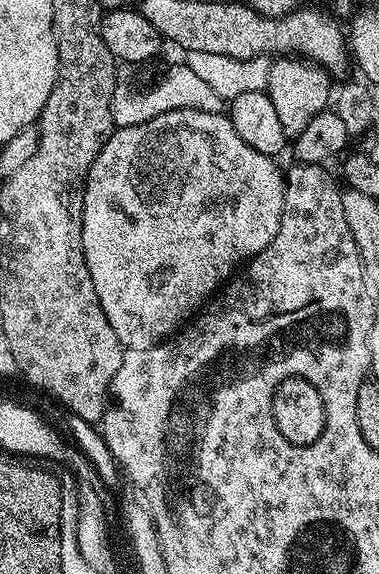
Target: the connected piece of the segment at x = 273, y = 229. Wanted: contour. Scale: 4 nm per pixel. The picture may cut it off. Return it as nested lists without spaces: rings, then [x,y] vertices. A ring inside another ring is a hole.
[[[174,110],[153,116],[153,120],[145,120],[145,124],[120,126],[112,130],[109,140],[105,140],[101,152],[97,152],[97,160],[93,160],[87,173],[87,183],[83,189],[81,244],[89,276],[93,276],[93,288],[97,288],[97,300],[105,312],[105,320],[109,320],[109,328],[117,332],[117,340],[123,347],[127,350],[140,350],[156,346],[172,337],[236,273],[237,268],[255,258],[271,243],[273,236],[277,236],[283,211],[285,174],[282,169],[275,167],[275,162],[274,157],[257,152],[257,148],[249,148],[249,144],[245,144],[245,140],[233,132],[231,119],[223,112],[214,114]]]

